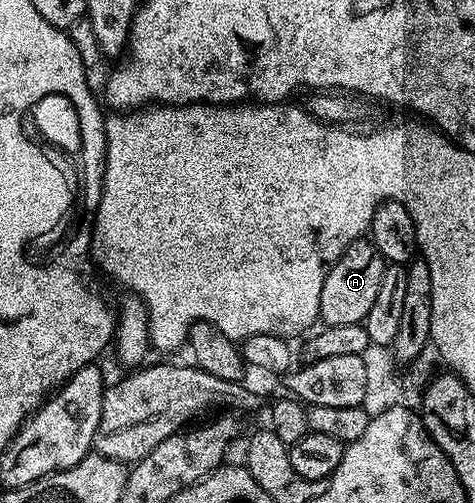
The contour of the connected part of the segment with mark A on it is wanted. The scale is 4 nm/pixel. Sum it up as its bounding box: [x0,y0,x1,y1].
[319,237,386,327]

